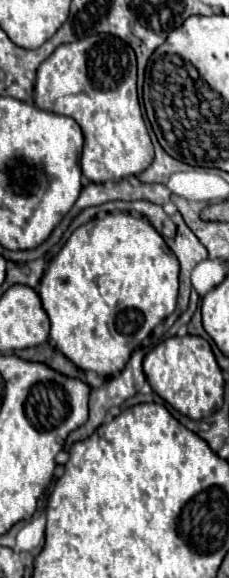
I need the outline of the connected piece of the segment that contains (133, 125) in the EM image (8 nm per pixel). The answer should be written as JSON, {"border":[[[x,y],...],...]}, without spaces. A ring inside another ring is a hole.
{"border":[[[94,34],[76,42],[60,44],[56,52],[38,66],[34,84],[34,102],[40,110],[64,114],[78,122],[84,132],[84,150],[80,158],[82,174],[90,182],[110,182],[144,172],[154,160],[154,148],[140,112],[136,92],[136,56],[130,44],[112,34]]]}

